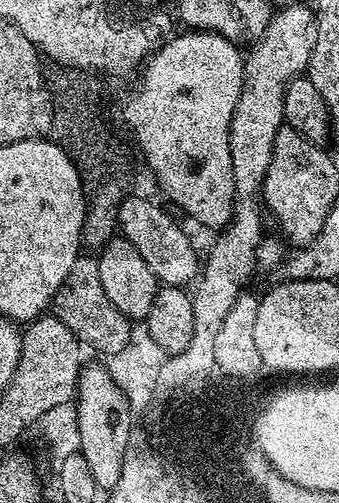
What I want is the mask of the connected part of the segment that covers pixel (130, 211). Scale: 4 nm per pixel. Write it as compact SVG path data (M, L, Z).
M125 195L124 201L118 206L116 223L119 235L132 243L138 254L142 254L146 266L150 266L161 285L188 286L191 280L197 279L196 248L191 238L172 221L171 214L163 212L154 201L144 196Z

